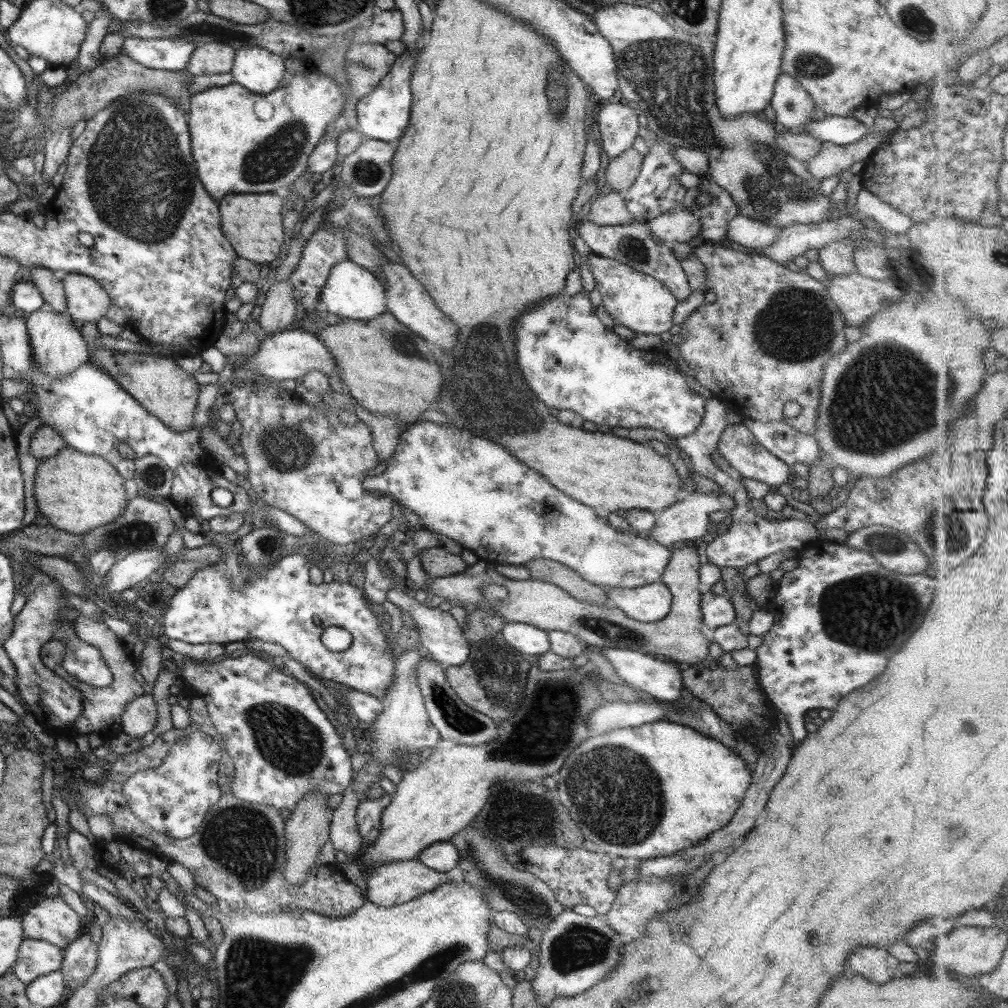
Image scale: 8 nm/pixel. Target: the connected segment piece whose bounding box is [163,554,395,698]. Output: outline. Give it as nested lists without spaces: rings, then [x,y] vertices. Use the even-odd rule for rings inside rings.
[[[291,554],[290,556],[281,558],[278,562],[276,562],[275,566],[271,566],[271,568],[260,569],[258,571],[258,575],[252,577],[250,581],[245,580],[244,586],[240,589],[231,587],[230,582],[226,579],[226,577],[224,577],[224,567],[221,565],[211,565],[203,568],[197,568],[196,571],[192,573],[191,579],[189,579],[189,581],[187,581],[181,589],[177,589],[176,593],[171,598],[163,617],[163,634],[165,634],[167,638],[171,638],[171,640],[181,640],[181,642],[187,642],[187,644],[207,644],[207,642],[217,642],[217,644],[224,646],[229,642],[247,642],[247,639],[250,638],[259,638],[264,642],[273,642],[273,644],[279,644],[279,646],[285,650],[287,655],[303,666],[307,672],[313,672],[313,674],[321,676],[324,680],[338,682],[339,684],[349,686],[349,688],[352,688],[353,690],[367,693],[372,697],[382,698],[386,688],[392,683],[395,658],[393,658],[390,648],[387,647],[390,644],[390,640],[385,640],[385,636],[379,629],[381,615],[379,612],[371,612],[367,609],[368,601],[363,595],[363,592],[359,591],[356,587],[353,587],[350,583],[332,581],[329,584],[322,583],[318,586],[311,584],[307,576],[307,570],[310,566],[309,557],[299,556],[299,554]],[[328,626],[338,626],[339,628],[343,628],[343,630],[347,630],[347,632],[349,632],[352,636],[352,641],[347,650],[343,650],[343,652],[329,652],[329,650],[323,646],[320,636],[323,629]]]

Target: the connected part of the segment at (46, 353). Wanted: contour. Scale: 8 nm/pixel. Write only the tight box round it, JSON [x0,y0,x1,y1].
[25,307,88,378]

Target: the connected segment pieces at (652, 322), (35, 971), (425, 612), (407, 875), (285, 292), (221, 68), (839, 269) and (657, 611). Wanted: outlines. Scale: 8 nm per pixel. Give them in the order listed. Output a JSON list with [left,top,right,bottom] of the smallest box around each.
[[585,254,678,335],[12,940,61,985],[386,589,470,670],[365,859,457,908],[257,279,296,337],[185,42,235,76],[818,240,856,277],[606,582,672,622]]

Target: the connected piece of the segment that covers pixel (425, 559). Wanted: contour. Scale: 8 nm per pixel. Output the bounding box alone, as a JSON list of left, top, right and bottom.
[419,547,467,579]

